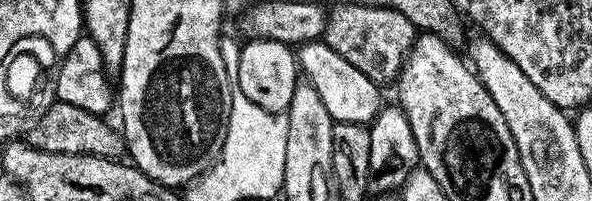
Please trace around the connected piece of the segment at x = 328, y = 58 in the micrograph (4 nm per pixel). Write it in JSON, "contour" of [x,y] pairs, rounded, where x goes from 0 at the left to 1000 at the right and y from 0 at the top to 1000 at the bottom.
{"contour":[[[546,199],[517,209],[500,254],[505,348],[519,403],[529,423],[532,458],[546,493],[552,557],[559,557],[564,607],[591,607],[593,617],[622,617],[642,557],[647,522],[645,433],[635,408],[620,398],[606,338],[598,338],[573,279]]]}

